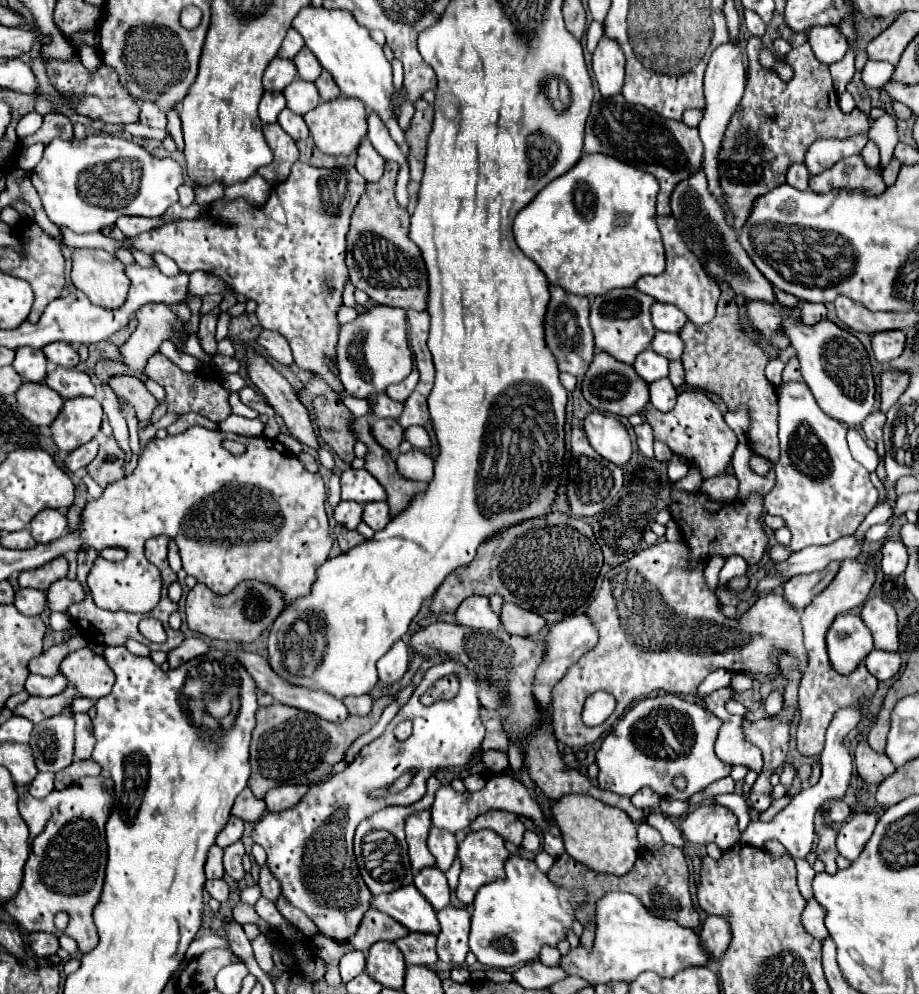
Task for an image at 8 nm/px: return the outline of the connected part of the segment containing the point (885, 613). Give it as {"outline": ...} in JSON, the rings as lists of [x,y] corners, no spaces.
{"outline":[[[868,598],[862,608],[862,620],[874,636],[874,646],[878,650],[896,652],[898,650],[898,630],[896,630],[896,610],[880,600]]]}

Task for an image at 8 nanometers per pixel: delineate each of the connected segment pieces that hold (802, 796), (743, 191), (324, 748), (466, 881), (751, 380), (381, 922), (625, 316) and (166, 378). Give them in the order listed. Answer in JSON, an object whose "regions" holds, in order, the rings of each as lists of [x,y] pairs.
{"regions":[[[[866,698],[864,702],[860,702],[858,708],[844,708],[840,712],[836,712],[828,732],[826,732],[826,746],[822,750],[822,756],[820,756],[820,764],[822,764],[822,778],[818,780],[816,786],[810,786],[806,790],[802,790],[800,794],[796,794],[792,798],[792,802],[782,810],[778,812],[770,822],[762,822],[762,820],[752,820],[748,824],[748,828],[742,832],[742,838],[740,842],[744,844],[750,844],[750,846],[756,846],[756,848],[762,848],[768,840],[776,840],[780,842],[786,852],[792,856],[792,858],[806,858],[814,846],[814,830],[812,830],[812,820],[816,816],[816,810],[826,806],[828,802],[832,800],[838,800],[838,798],[844,798],[846,790],[848,790],[848,782],[850,782],[850,774],[852,774],[852,758],[850,758],[850,752],[842,746],[842,738],[858,726],[860,718],[862,718],[862,712],[868,708],[870,704],[870,698]]],[[[750,38],[748,50],[748,80],[746,92],[740,102],[744,122],[740,112],[736,112],[728,124],[724,148],[720,152],[720,182],[726,192],[726,204],[734,212],[734,230],[746,224],[752,204],[758,196],[768,194],[786,180],[788,164],[804,162],[808,146],[820,138],[852,138],[856,134],[866,134],[870,124],[868,116],[854,108],[854,114],[844,114],[838,108],[838,94],[832,86],[828,66],[816,60],[810,44],[792,48],[792,84],[778,78],[776,72],[766,70],[758,62],[758,52],[762,42]]],[[[386,696],[374,702],[374,708],[368,716],[350,716],[344,724],[326,724],[318,716],[308,716],[308,712],[300,712],[296,708],[288,708],[284,704],[274,702],[272,706],[258,708],[256,712],[256,728],[252,734],[250,746],[250,764],[252,774],[248,780],[250,790],[264,798],[264,794],[282,784],[318,784],[326,780],[332,772],[332,766],[344,758],[346,748],[364,732],[368,732],[376,720],[380,718],[386,704],[394,698]]],[[[492,830],[468,832],[464,842],[458,846],[458,856],[462,860],[462,872],[456,896],[466,906],[474,902],[482,884],[506,878],[504,864],[510,852],[506,850],[504,840]]],[[[716,280],[722,294],[718,302],[716,318],[704,326],[696,326],[686,322],[680,332],[684,340],[684,356],[682,364],[686,370],[686,384],[700,388],[704,392],[716,394],[722,402],[726,402],[728,410],[738,410],[740,404],[746,404],[750,414],[750,430],[748,430],[748,446],[754,454],[768,458],[776,464],[778,460],[778,424],[776,424],[776,388],[766,380],[764,368],[768,364],[768,354],[762,346],[748,336],[740,322],[740,312],[736,304],[736,292],[722,280]]],[[[368,910],[356,934],[352,936],[352,946],[354,950],[366,952],[374,942],[380,942],[380,940],[394,942],[398,938],[404,938],[408,932],[410,932],[408,928],[404,928],[402,924],[396,924],[396,920],[392,920],[390,916],[384,916],[382,912],[376,912],[376,910]]],[[[636,286],[620,288],[604,296],[596,296],[590,306],[590,326],[594,332],[596,348],[602,352],[608,352],[610,356],[614,356],[624,364],[634,364],[636,356],[650,346],[656,334],[656,328],[650,320],[652,304],[654,304],[654,298],[642,294]]],[[[156,352],[152,356],[152,360],[148,360],[146,376],[152,378],[154,382],[158,382],[166,390],[168,412],[174,412],[174,414],[198,412],[198,414],[214,420],[214,422],[222,422],[222,420],[226,420],[232,414],[230,404],[228,404],[230,392],[222,386],[222,382],[218,380],[218,372],[214,368],[210,370],[210,373],[202,373],[201,370],[196,370],[196,372],[182,372],[168,358],[164,358],[160,352]]]]}

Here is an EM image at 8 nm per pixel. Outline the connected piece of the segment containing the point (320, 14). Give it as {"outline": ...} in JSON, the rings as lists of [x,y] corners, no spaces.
{"outline":[[[310,4],[298,12],[298,16],[292,22],[292,28],[300,32],[306,46],[320,60],[322,68],[332,74],[342,94],[362,100],[368,110],[380,112],[380,118],[390,130],[390,136],[396,140],[400,148],[406,150],[408,144],[406,144],[404,132],[398,126],[398,118],[388,108],[388,102],[392,98],[390,62],[386,60],[382,48],[370,38],[370,32],[356,22],[354,14],[348,10],[338,10],[338,8],[328,10],[328,8],[316,8]]]}

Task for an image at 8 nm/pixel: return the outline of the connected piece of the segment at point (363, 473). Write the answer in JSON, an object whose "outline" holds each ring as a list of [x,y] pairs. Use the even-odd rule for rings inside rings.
{"outline":[[[348,468],[342,472],[340,480],[342,480],[342,500],[350,500],[348,496],[368,496],[368,498],[356,498],[354,502],[358,504],[384,500],[384,488],[376,484],[376,478],[372,478],[368,470]]]}

